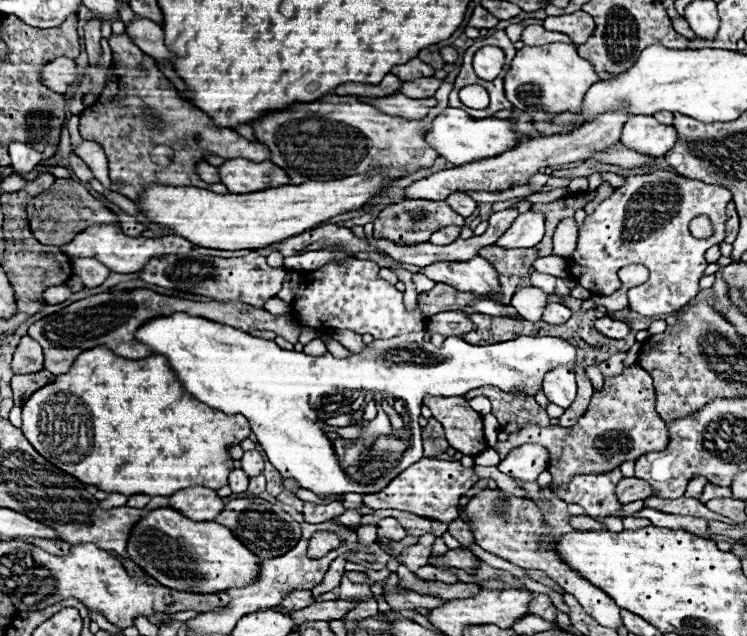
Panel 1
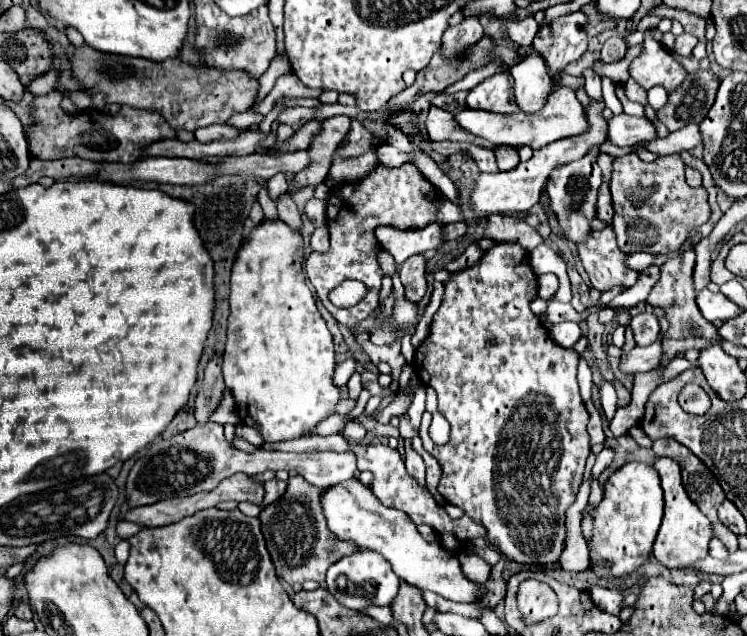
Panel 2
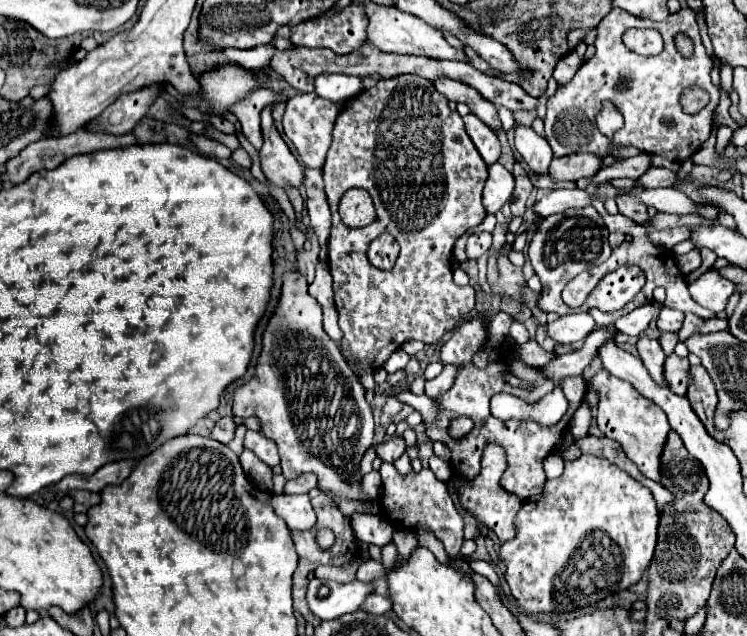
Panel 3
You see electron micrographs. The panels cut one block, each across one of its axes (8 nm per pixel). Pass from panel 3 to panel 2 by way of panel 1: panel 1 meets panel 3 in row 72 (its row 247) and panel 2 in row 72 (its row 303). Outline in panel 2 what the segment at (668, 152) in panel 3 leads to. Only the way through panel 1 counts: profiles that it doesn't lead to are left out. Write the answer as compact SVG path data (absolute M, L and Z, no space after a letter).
M649 28L645 32L642 54L636 56L636 58L632 60L632 64L630 64L630 76L632 76L644 90L650 90L650 88L654 88L654 86L664 86L666 92L672 94L672 92L686 80L688 72L684 70L684 66L674 58L674 54L672 54L666 46L662 46L660 42L651 36L649 32L650 29L652 28Z

